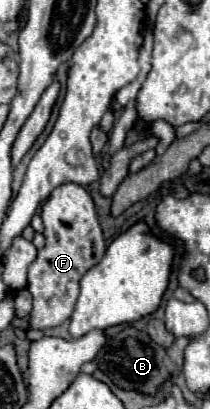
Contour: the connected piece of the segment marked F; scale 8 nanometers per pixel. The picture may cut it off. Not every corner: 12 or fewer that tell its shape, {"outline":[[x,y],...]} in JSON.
{"outline":[[64,183],[42,205],[28,269],[32,329],[72,315],[106,251],[94,201]]}

